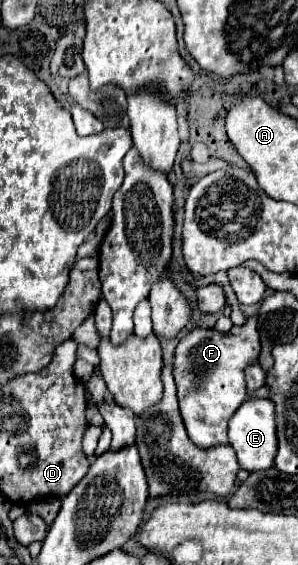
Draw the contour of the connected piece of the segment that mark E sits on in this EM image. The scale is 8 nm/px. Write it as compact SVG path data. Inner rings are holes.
M248 399L240 405L240 409L232 415L228 423L228 439L236 451L240 467L248 473L262 471L274 465L274 457L278 453L278 437L276 437L276 417L274 417L274 401L272 399Z

